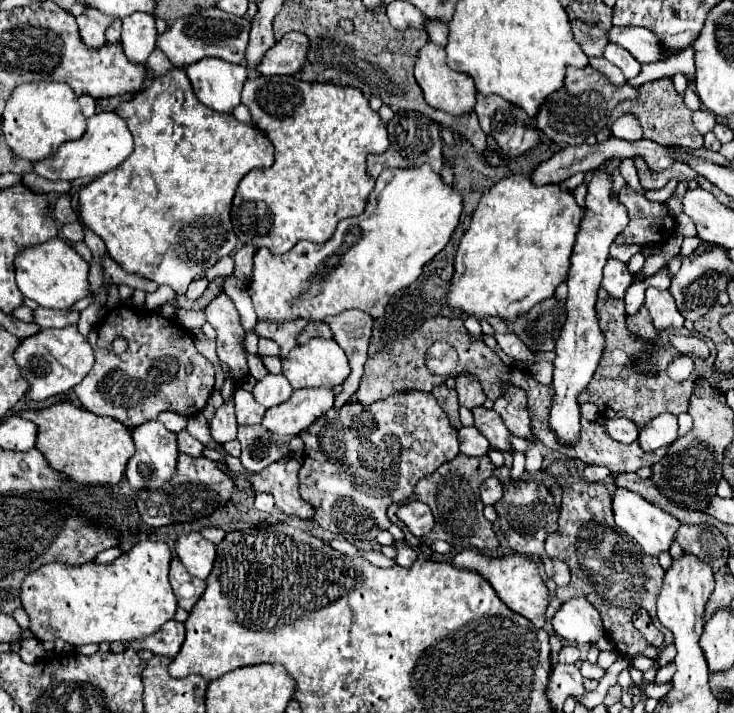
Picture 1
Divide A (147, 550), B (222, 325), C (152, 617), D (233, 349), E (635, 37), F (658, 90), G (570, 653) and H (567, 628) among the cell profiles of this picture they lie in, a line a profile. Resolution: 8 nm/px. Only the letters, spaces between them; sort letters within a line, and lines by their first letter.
A C
B D
E
F
G
H

